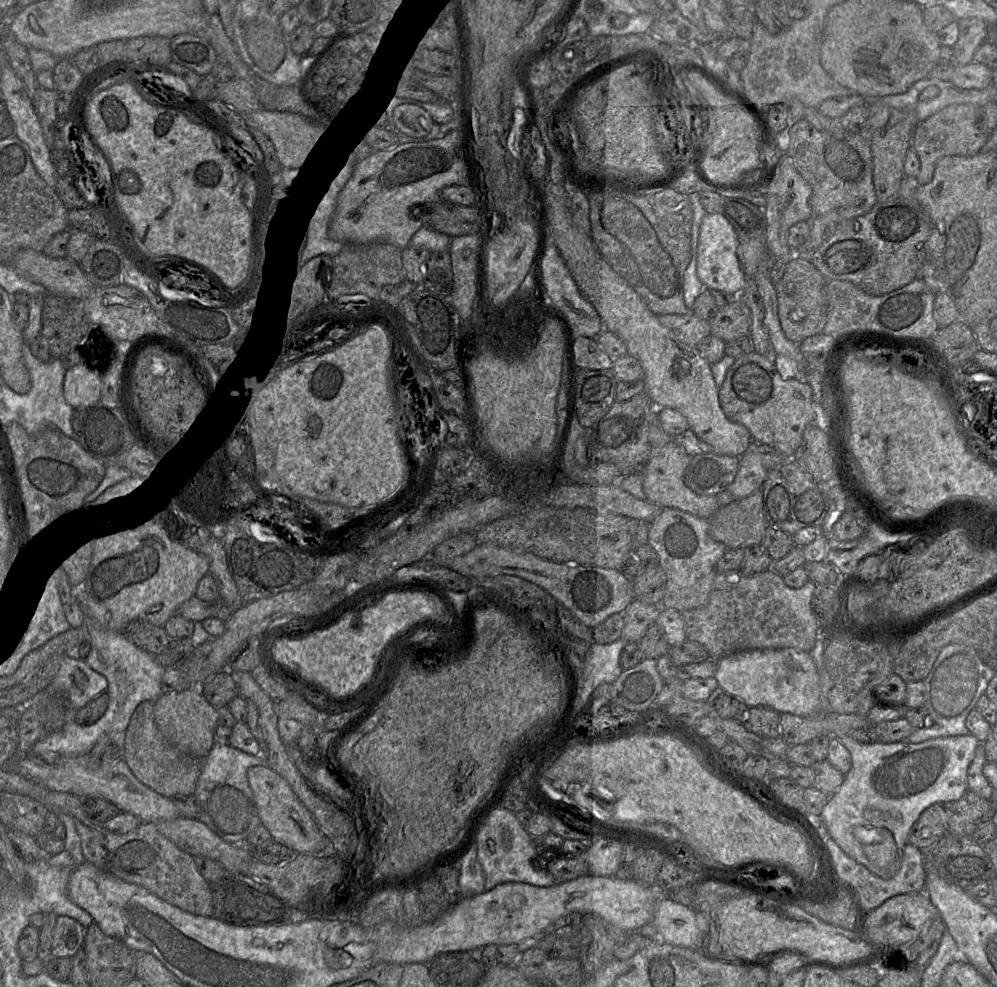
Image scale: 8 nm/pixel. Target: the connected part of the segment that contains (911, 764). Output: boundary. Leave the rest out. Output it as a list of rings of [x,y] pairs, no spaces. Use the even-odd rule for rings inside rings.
[[[971,734],[939,737],[917,744],[905,742],[864,744],[853,739],[851,735],[836,738],[839,738],[851,755],[851,769],[845,774],[839,789],[829,797],[815,821],[826,828],[828,835],[848,856],[874,875],[891,879],[901,867],[910,830],[921,813],[933,804],[957,801],[968,790],[967,771],[981,743]]]

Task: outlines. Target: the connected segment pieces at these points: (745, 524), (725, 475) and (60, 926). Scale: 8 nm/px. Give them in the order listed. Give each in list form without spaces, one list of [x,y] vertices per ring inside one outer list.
[[[761,487],[745,498],[720,507],[709,520],[709,535],[728,549],[761,545],[766,528]]]
[[[713,452],[691,457],[685,472],[685,484],[698,495],[717,495],[728,489],[739,469],[740,457]]]
[[[58,916],[52,935],[50,957],[72,958],[83,948],[85,930],[78,921]]]

